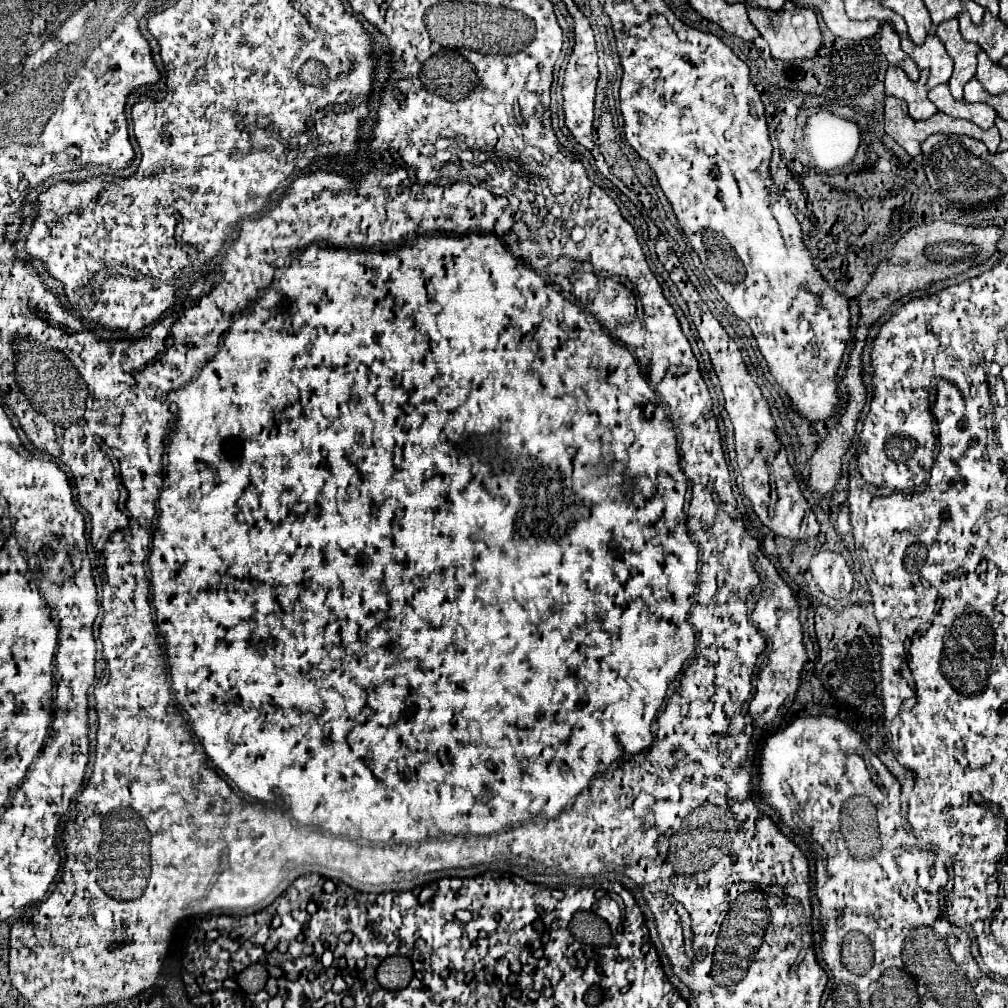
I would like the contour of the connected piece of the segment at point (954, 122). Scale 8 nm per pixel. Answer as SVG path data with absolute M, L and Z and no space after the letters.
M885 96L885 132L887 132L909 156L917 156L917 154L919 154L919 144L921 144L927 136L931 136L931 134L935 134L935 132L967 134L967 136L971 136L971 138L981 140L991 154L995 154L995 152L997 152L997 146L999 146L999 130L997 130L995 126L989 128L989 130L981 130L979 126L975 126L975 124L971 124L971 122L967 122L967 120L957 120L957 118L951 118L951 116L943 114L943 112L937 112L935 116L931 116L931 118L927 118L927 120L911 120L911 116L907 114L905 102L899 100L899 98L893 98L893 96Z

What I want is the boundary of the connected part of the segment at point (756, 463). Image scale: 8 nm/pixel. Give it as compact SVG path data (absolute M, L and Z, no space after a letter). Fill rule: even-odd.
M647 220L647 228L649 228L649 238L655 244L655 252L659 262L665 266L665 270L669 272L669 278L675 282L675 286L679 288L683 300L689 306L689 316L699 332L699 338L705 344L705 350L709 352L713 370L721 382L723 388L723 396L725 396L725 410L731 418L731 424L735 428L735 450L737 450L737 464L743 476L743 492L745 496L751 500L753 510L757 512L759 520L771 528L777 536L789 538L789 540L807 540L819 534L819 522L815 518L815 512L809 508L807 500L803 498L797 478L787 462L787 454L785 448L777 442L775 436L775 422L771 418L767 400L761 396L757 384L753 382L753 378L749 376L741 352L737 348L737 344L733 342L733 338L723 330L723 326L717 322L717 318L709 312L709 308L703 304L703 300L699 298L695 286L689 282L683 266L679 264L675 252L671 250L671 244L663 238L663 234L657 230L657 226L653 224L653 220ZM771 486L775 488L775 502L771 502Z

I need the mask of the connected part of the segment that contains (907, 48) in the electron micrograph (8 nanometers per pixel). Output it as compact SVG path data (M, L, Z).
M929 34L921 46L913 44L907 36L903 36L901 48L907 56L915 60L919 68L931 68L931 80L927 80L929 90L943 82L949 82L951 72L953 72L953 60L949 58L943 42L935 34Z

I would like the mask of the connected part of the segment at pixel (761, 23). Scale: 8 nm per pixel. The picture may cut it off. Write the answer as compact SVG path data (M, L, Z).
M749 6L749 20L755 24L761 38L767 40L771 54L775 58L781 58L781 60L813 58L817 54L817 48L821 46L821 30L819 30L819 24L817 24L817 14L811 8L789 10L789 16L783 16L783 12L787 14L787 10L771 12L767 8Z

